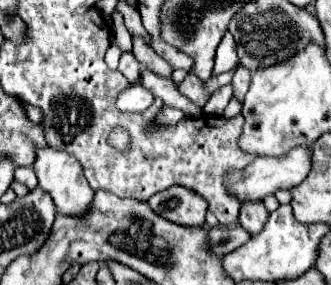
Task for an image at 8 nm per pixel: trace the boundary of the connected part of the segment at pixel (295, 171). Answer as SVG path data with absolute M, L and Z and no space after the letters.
M294 147L288 155L284 155L284 159L272 159L272 157L256 157L246 169L242 171L232 171L226 177L226 185L236 193L236 197L240 201L258 201L268 193L274 193L278 189L292 189L296 185L300 185L310 171L312 165L312 151L310 147Z

